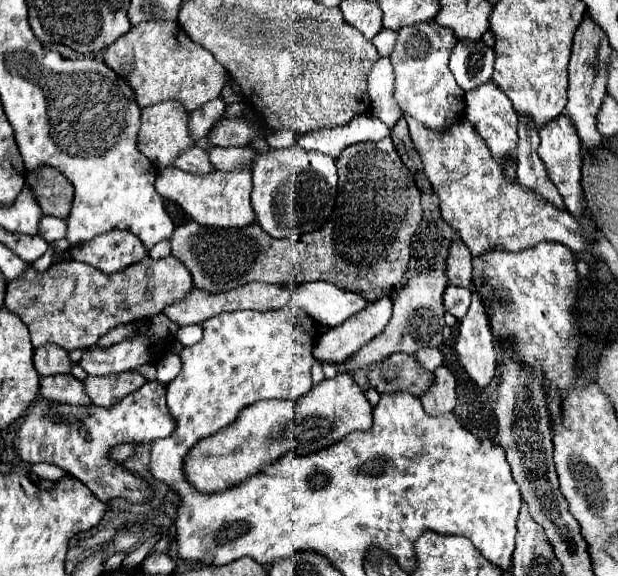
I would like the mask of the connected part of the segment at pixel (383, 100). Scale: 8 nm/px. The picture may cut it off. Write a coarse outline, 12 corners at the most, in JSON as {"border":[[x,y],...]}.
{"border":[[379,58],[367,76],[373,116],[389,128],[403,112],[395,106],[391,62]]}

